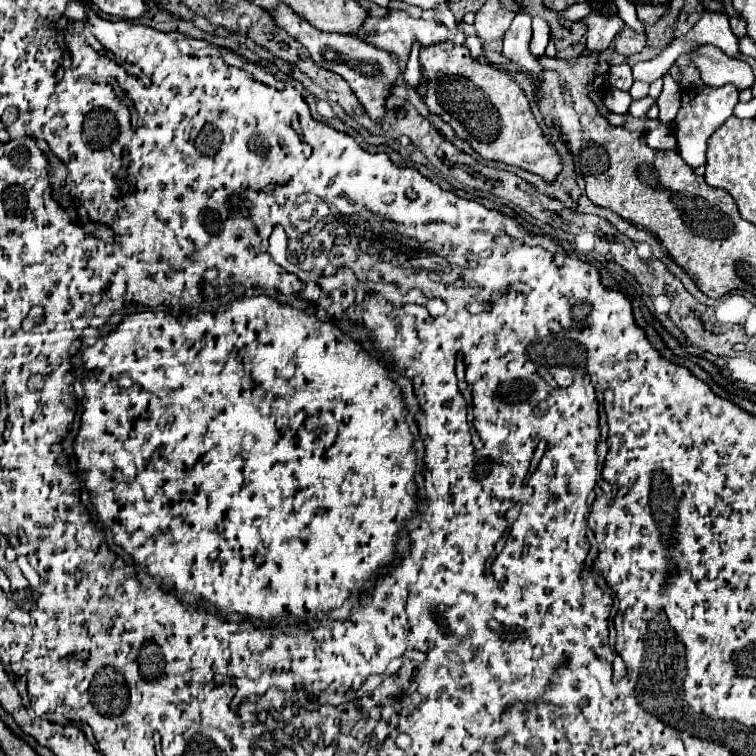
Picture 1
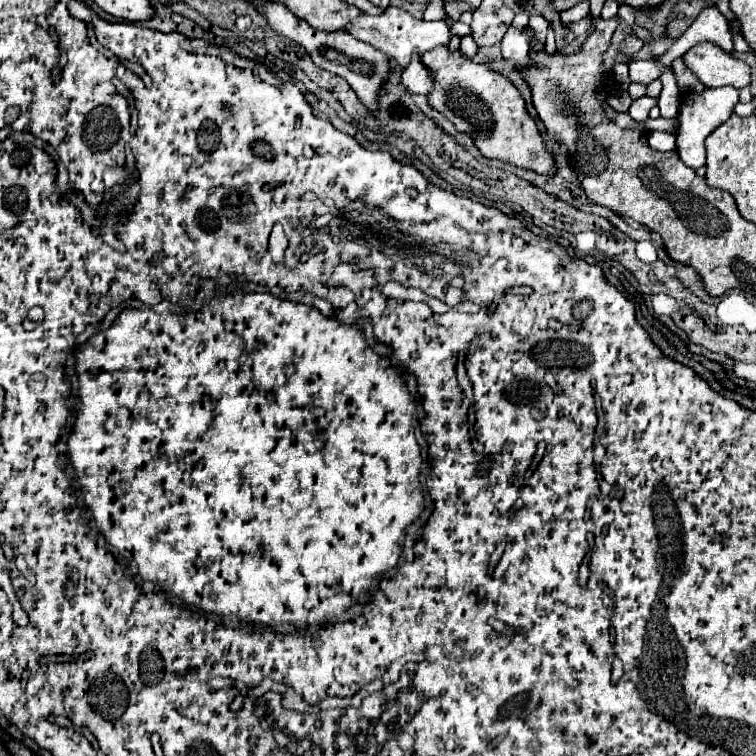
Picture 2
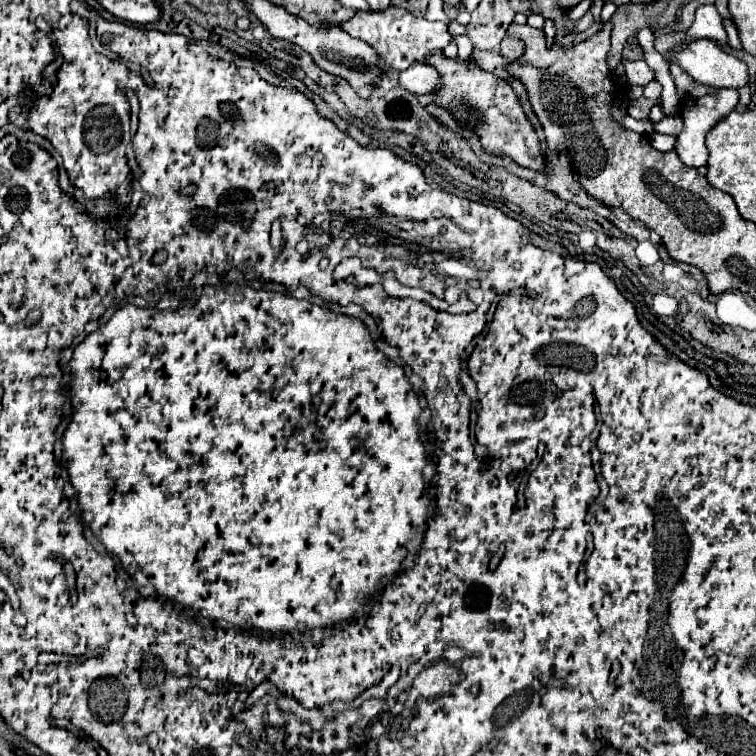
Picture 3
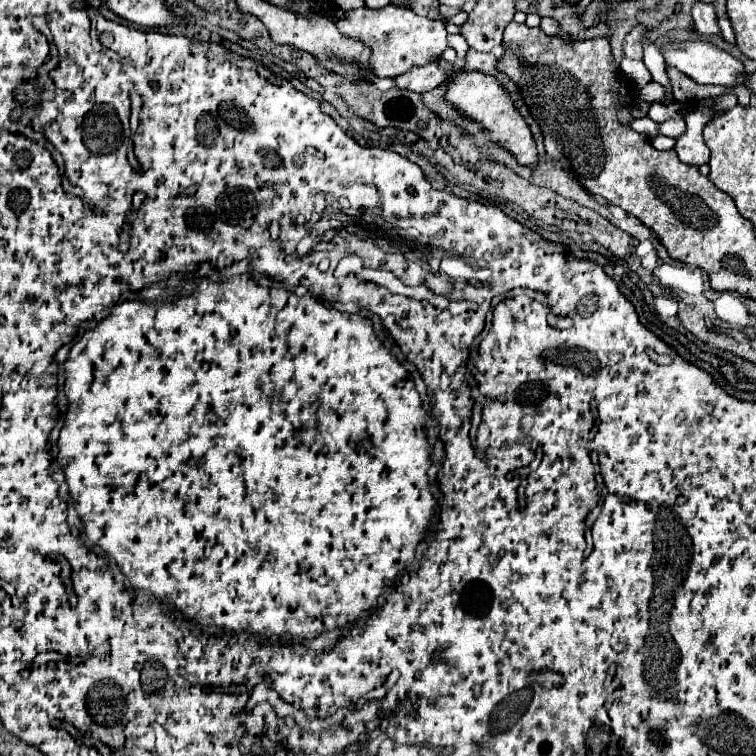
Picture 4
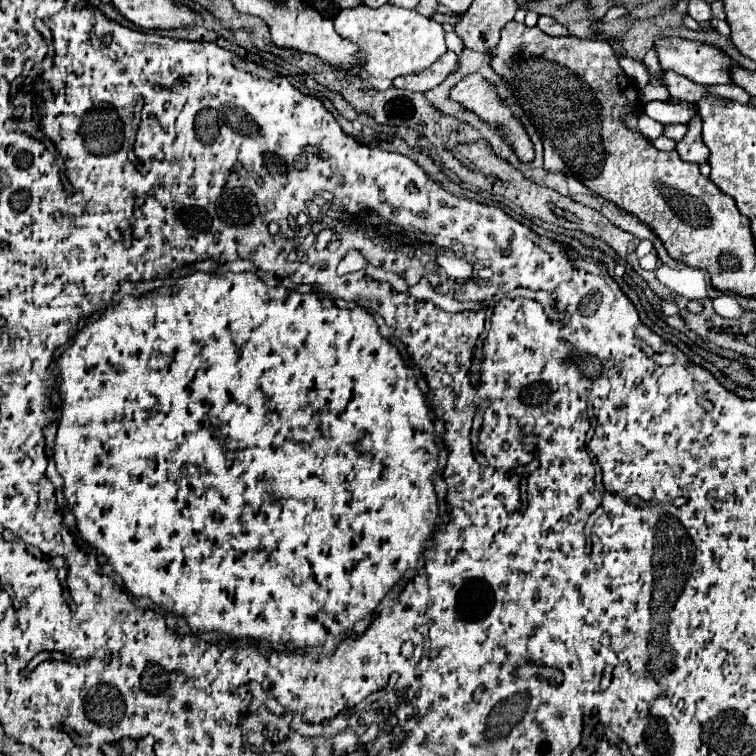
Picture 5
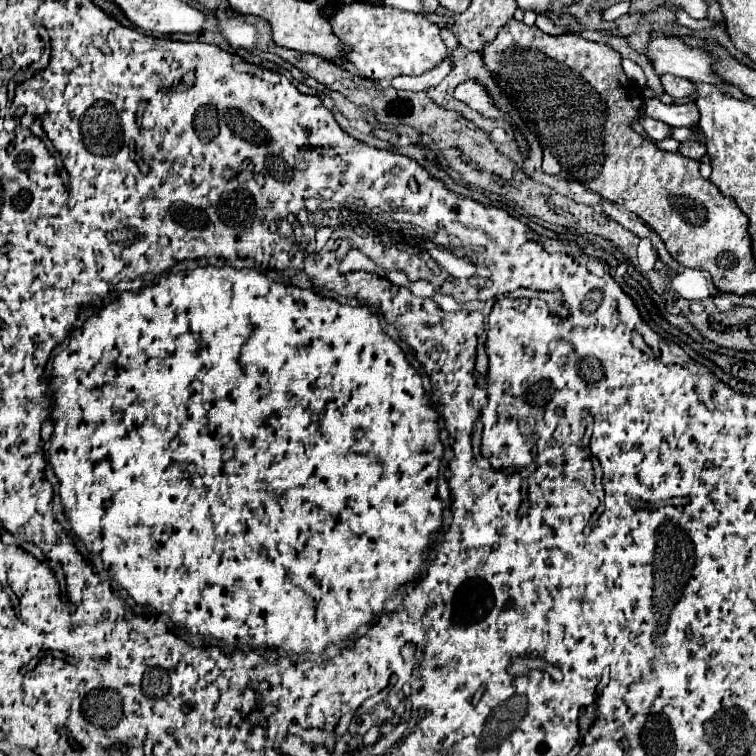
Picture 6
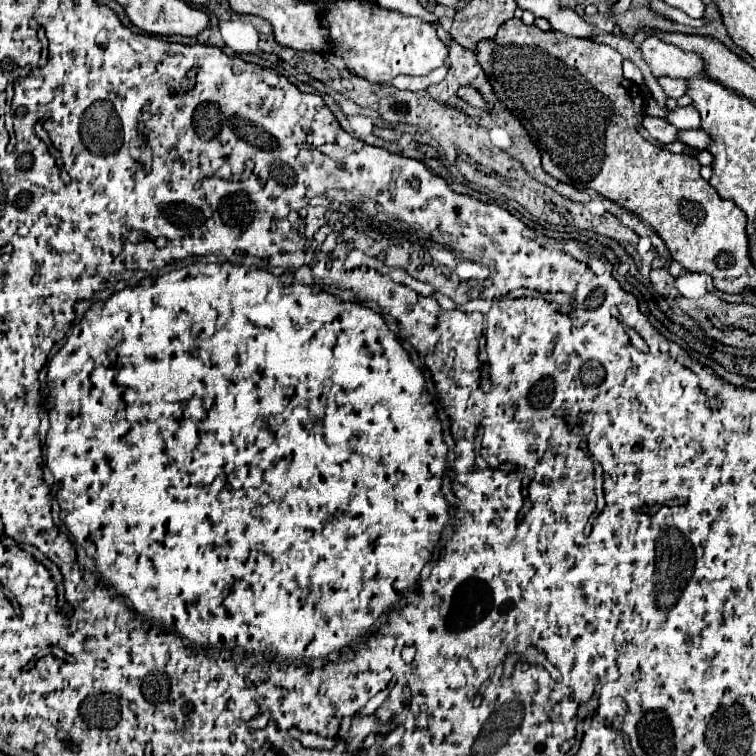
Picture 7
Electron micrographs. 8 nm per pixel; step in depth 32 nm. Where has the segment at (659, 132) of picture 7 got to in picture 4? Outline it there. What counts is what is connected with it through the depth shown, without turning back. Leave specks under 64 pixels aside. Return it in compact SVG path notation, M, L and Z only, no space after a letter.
M646 116L646 118L638 118L638 120L630 120L628 126L630 126L632 130L636 130L638 134L646 136L646 138L658 136L658 124L656 124L654 120L650 120L648 116Z

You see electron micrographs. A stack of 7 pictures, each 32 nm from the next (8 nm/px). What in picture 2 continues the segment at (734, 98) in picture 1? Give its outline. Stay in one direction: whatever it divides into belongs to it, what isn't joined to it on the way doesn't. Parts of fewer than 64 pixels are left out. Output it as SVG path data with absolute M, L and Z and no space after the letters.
M722 86L722 88L706 88L702 94L686 92L682 96L682 104L678 110L678 132L676 132L676 152L688 164L690 168L700 168L706 164L706 146L704 140L720 126L724 124L734 106L738 104L738 90L734 86Z

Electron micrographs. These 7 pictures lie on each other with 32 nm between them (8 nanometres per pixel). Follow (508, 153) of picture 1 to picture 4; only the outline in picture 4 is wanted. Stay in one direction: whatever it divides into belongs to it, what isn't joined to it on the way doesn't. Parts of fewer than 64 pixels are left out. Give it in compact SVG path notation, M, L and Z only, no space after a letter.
M438 60L438 64L446 72L448 88L446 88L444 100L448 100L456 108L456 112L460 112L462 116L478 122L482 126L482 130L488 132L490 144L496 144L496 146L504 148L506 152L512 152L512 156L522 166L534 168L534 164L538 164L536 140L534 140L530 126L524 122L522 114L518 112L510 92L494 76L484 76L484 72L478 72L478 70L468 72L468 70L454 66L454 64L442 62L442 60Z

